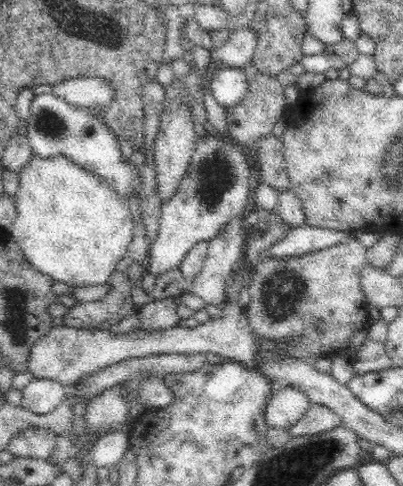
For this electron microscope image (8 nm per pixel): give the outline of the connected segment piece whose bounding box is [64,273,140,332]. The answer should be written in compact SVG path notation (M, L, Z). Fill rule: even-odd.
M114 274L108 282L112 286L110 294L100 302L80 302L80 306L72 308L64 323L73 330L108 331L110 326L126 320L139 312L131 298L131 284L127 275Z

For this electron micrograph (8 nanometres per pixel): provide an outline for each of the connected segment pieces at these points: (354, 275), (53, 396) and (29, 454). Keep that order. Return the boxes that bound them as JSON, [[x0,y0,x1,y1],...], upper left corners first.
[[244,237,370,365],[21,379,66,416],[7,427,55,459]]

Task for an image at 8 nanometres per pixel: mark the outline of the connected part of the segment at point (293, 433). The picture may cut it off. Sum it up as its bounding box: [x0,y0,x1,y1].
[287,404,340,439]

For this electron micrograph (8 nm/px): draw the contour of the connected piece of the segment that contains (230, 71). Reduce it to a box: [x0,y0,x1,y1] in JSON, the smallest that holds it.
[209,64,247,106]

